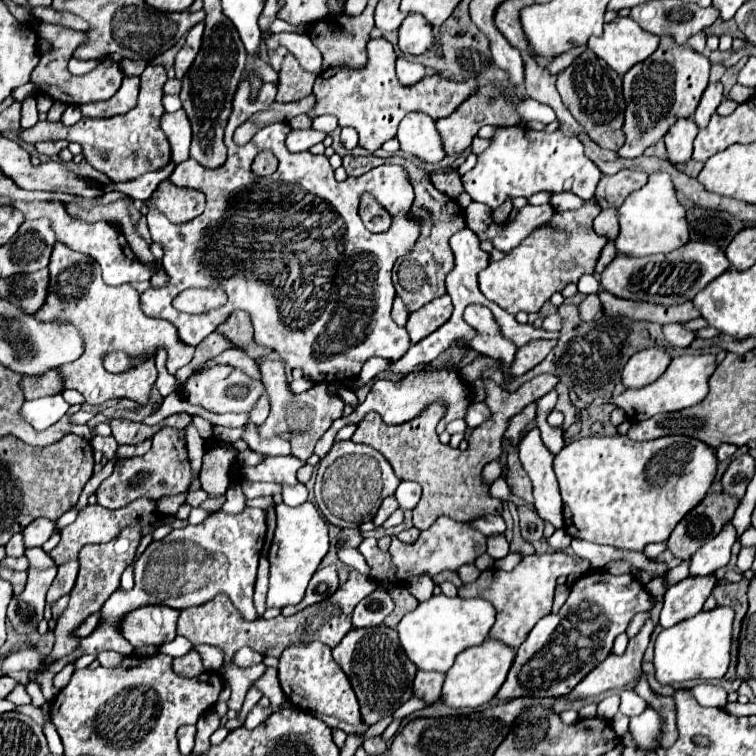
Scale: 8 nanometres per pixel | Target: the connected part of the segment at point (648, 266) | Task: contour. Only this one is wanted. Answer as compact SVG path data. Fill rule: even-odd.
M691 240L669 254L643 256L643 258L631 258L623 254L615 256L615 260L601 274L601 286L617 298L651 302L659 306L677 306L693 300L699 290L703 290L711 280L721 276L727 268L729 262L719 246L711 242Z

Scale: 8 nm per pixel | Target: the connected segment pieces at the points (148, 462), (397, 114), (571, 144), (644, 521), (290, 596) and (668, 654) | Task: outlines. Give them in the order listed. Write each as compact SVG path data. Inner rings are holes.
M161 428L153 436L151 450L147 454L139 456L139 458L127 458L125 464L123 464L123 468L121 468L121 460L117 460L117 440L113 436L95 436L91 440L91 446L97 448L99 452L103 452L103 458L115 460L113 474L97 490L97 502L101 506L105 506L105 508L111 508L111 510L123 508L123 506L131 504L133 500L137 500L141 496L145 496L149 500L157 500L161 496L181 494L191 484L193 474L191 474L191 466L189 466L187 448L179 440L175 428ZM161 480L165 480L165 486L161 486Z
M385 38L369 40L369 60L365 68L327 68L325 74L317 76L313 94L317 96L317 106L311 110L311 116L333 114L339 120L339 126L351 126L359 134L359 146L375 152L385 140L395 138L399 122L409 112L425 112L433 120L451 116L467 96L477 90L473 78L457 82L443 76L425 76L415 86L401 86L395 76L395 52Z
M507 126L501 128L491 146L479 154L477 166L463 174L463 186L475 202L483 202L489 208L499 208L509 196L533 196L537 192L573 192L585 200L595 196L595 188L601 180L601 170L583 154L583 144L577 138L563 136L559 130L545 134L531 128Z
M619 434L573 440L553 462L563 496L565 532L639 552L649 542L665 542L681 518L705 498L717 464L715 448L689 436L663 436L649 442L633 442Z
M305 502L297 508L279 504L277 508L277 530L269 550L271 574L269 574L269 592L267 608L283 608L289 604L299 604L305 596L305 588L319 568L321 560L329 550L329 526L321 518L321 512L315 504Z
M713 608L709 612L699 612L693 618L687 618L671 628L665 628L655 640L655 678L663 686L673 686L688 680L713 680L721 678L729 666L731 650L731 624L733 608Z

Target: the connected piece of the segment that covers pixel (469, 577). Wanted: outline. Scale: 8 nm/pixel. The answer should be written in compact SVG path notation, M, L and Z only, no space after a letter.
M466 564L458 569L458 576L463 583L474 582L481 574L481 571L474 564Z

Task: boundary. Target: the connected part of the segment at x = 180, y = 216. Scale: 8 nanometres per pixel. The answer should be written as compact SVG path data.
M165 178L157 186L157 192L151 196L151 200L143 202L141 212L157 208L173 224L185 224L197 218L203 212L203 206L205 206L205 194L193 188L177 188L169 178Z

